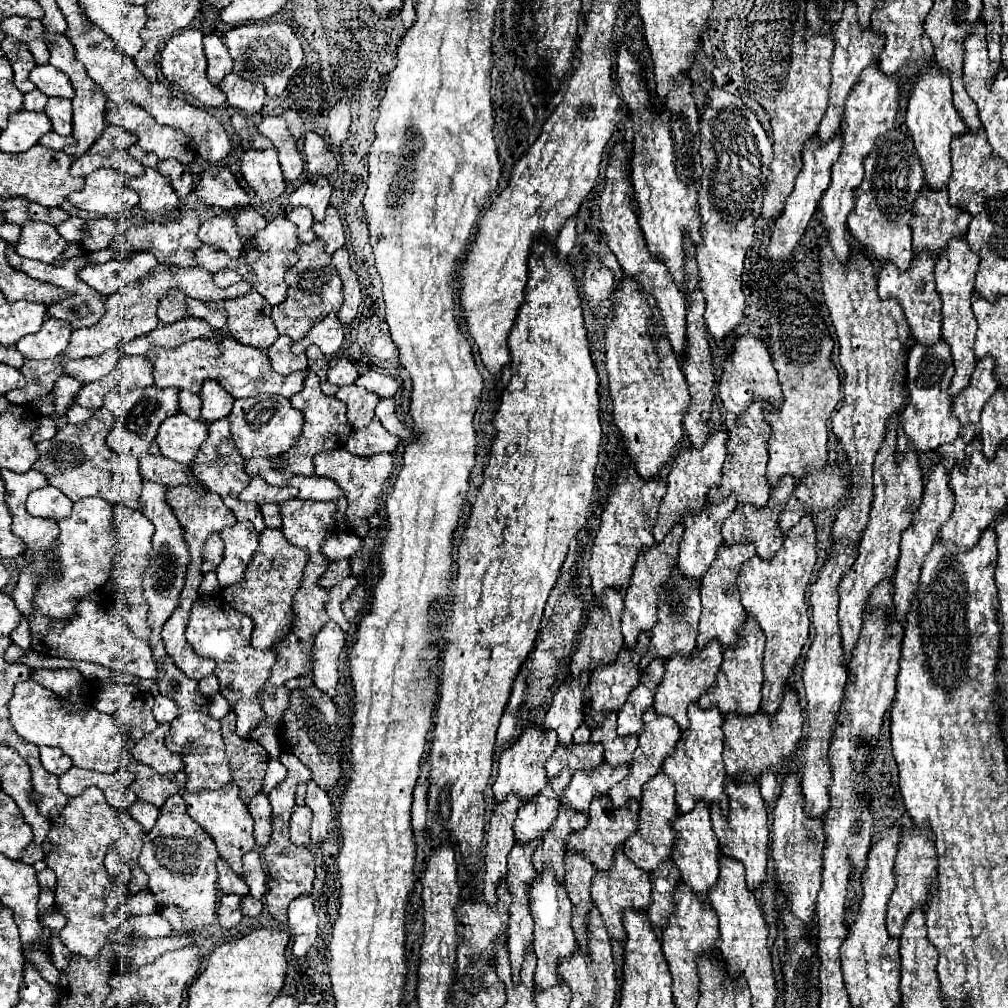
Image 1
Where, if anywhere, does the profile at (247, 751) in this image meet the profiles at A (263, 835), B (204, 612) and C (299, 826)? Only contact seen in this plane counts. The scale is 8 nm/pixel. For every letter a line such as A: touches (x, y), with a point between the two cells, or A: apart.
A: touches (254, 796)
B: touches (235, 726)
C: apart

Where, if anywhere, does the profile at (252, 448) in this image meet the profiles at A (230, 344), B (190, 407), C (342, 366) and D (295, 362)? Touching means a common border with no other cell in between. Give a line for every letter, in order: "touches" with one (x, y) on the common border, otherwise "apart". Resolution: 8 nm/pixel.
A: touches (264, 392)
B: apart
C: apart
D: apart

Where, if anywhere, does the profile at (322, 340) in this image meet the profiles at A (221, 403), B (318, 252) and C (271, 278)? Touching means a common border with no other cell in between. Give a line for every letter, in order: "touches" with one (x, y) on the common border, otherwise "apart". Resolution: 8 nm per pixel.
A: apart
B: touches (316, 323)
C: apart

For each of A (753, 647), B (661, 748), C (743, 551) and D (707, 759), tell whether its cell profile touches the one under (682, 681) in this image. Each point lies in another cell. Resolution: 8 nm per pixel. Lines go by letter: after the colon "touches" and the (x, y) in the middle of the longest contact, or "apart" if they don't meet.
A: touches (715, 677)
B: touches (667, 716)
C: touches (711, 642)
D: touches (687, 715)

